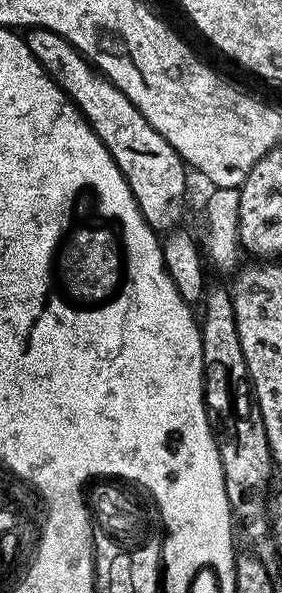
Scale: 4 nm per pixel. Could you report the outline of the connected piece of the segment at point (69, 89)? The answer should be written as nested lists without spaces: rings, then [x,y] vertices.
[[[30,28],[24,34],[31,55],[45,68],[49,78],[73,100],[73,104],[89,121],[89,126],[99,135],[107,151],[115,159],[119,171],[127,179],[137,206],[145,216],[145,221],[153,230],[173,231],[178,228],[185,213],[185,173],[187,166],[181,156],[147,123],[147,119],[115,87],[104,73],[98,71],[84,55],[63,35],[46,29]]]

